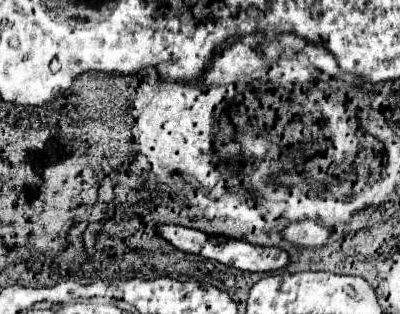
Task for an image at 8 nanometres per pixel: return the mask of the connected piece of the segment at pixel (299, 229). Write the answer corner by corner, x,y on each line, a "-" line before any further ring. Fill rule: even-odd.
311,219
295,221
281,231
281,237
299,249
321,249
327,243
329,235
329,227

